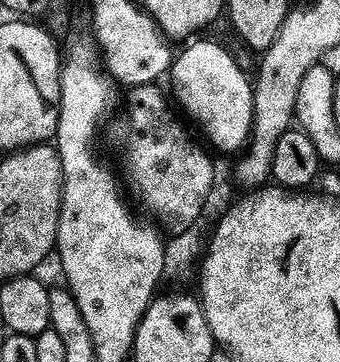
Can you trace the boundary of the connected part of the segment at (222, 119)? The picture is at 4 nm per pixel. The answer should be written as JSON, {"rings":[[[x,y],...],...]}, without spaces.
{"rings":[[[195,39],[183,52],[174,57],[174,67],[170,69],[169,83],[174,83],[173,99],[182,103],[182,108],[202,127],[204,135],[210,139],[211,149],[238,154],[250,143],[250,133],[254,130],[254,84],[242,73],[242,68],[230,57],[226,48],[213,44],[210,40]]]}

